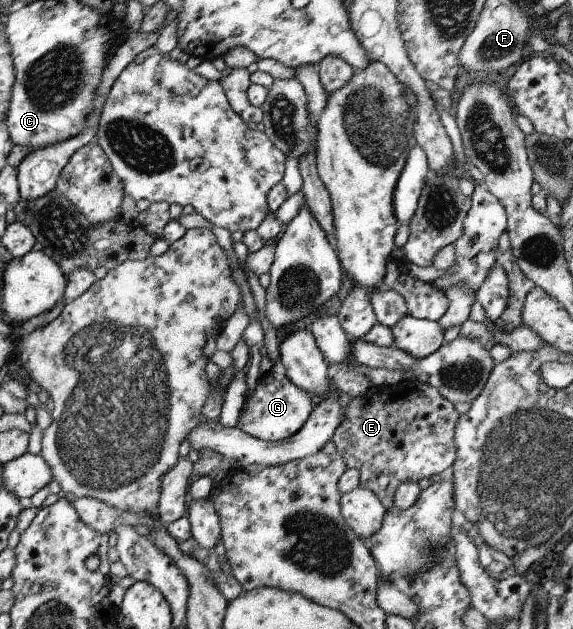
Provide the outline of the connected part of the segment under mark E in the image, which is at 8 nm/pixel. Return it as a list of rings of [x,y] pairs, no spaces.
[[[413,382],[413,386],[407,386],[405,390],[401,386],[403,384],[390,389],[372,385],[361,396],[351,397],[344,420],[336,428],[332,438],[348,468],[360,472],[360,486],[374,492],[387,510],[393,508],[395,491],[402,482],[417,483],[422,478],[435,476],[449,468],[456,459],[454,428],[460,414],[455,405],[428,384]]]

